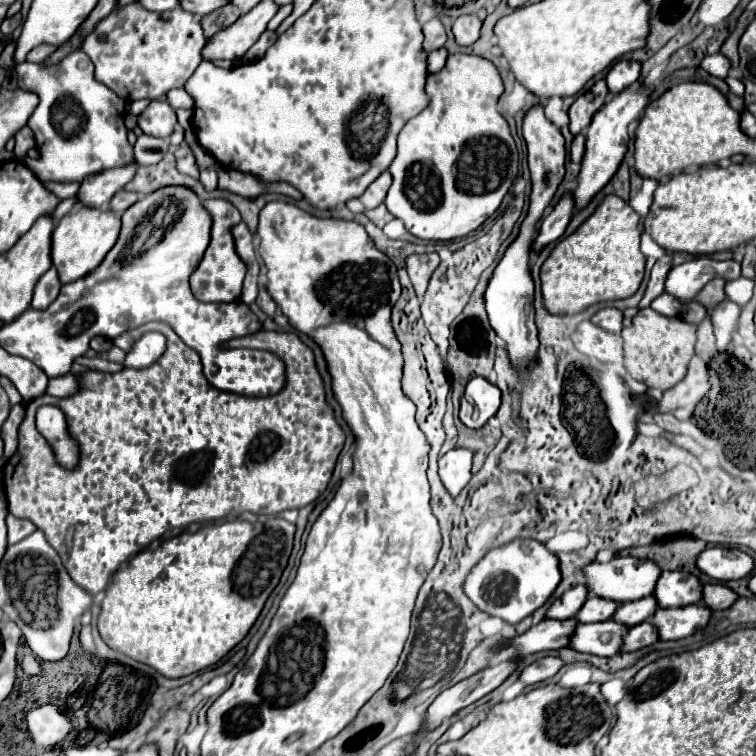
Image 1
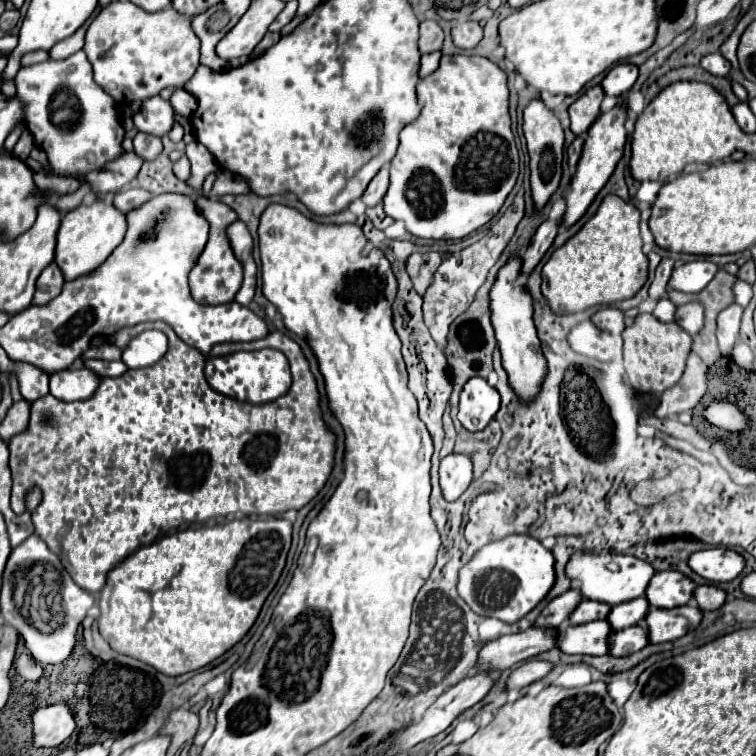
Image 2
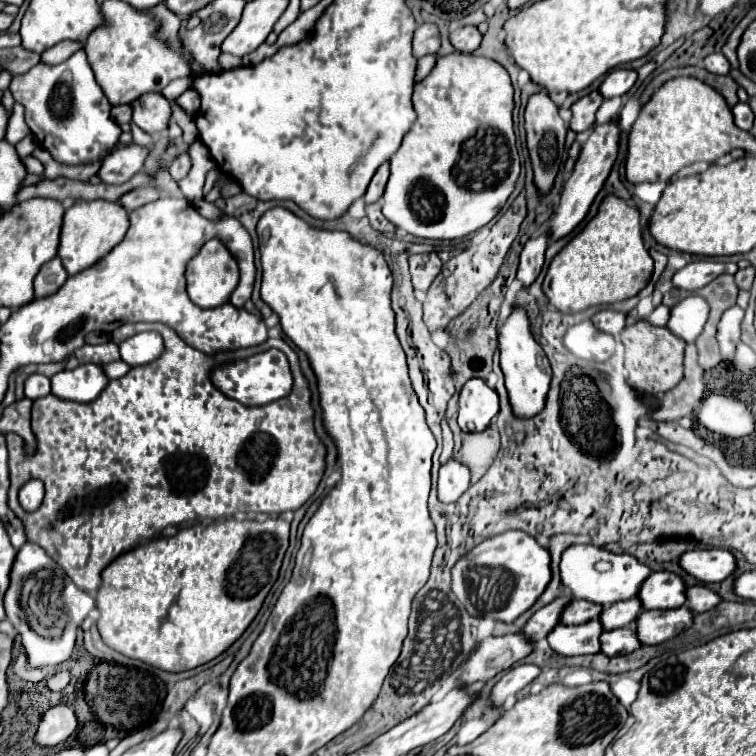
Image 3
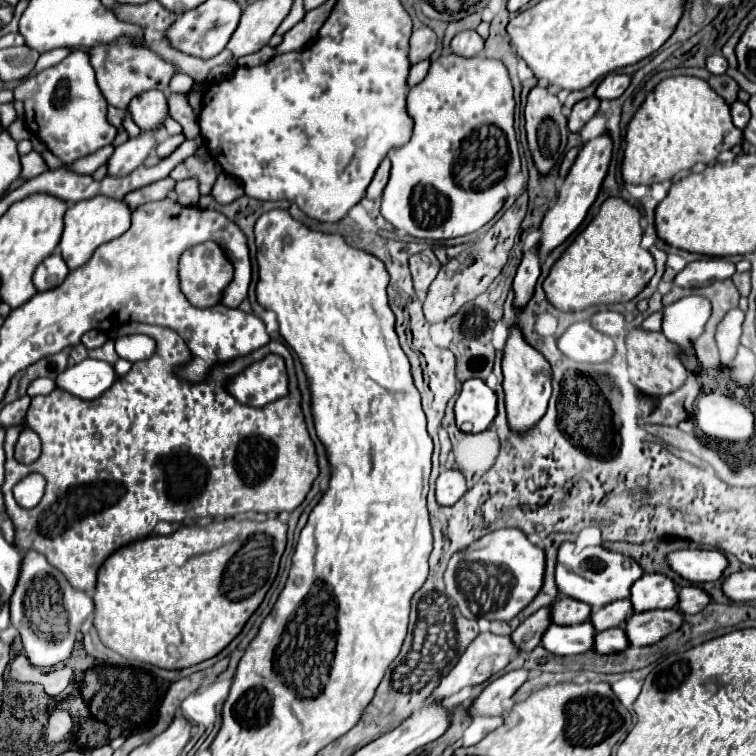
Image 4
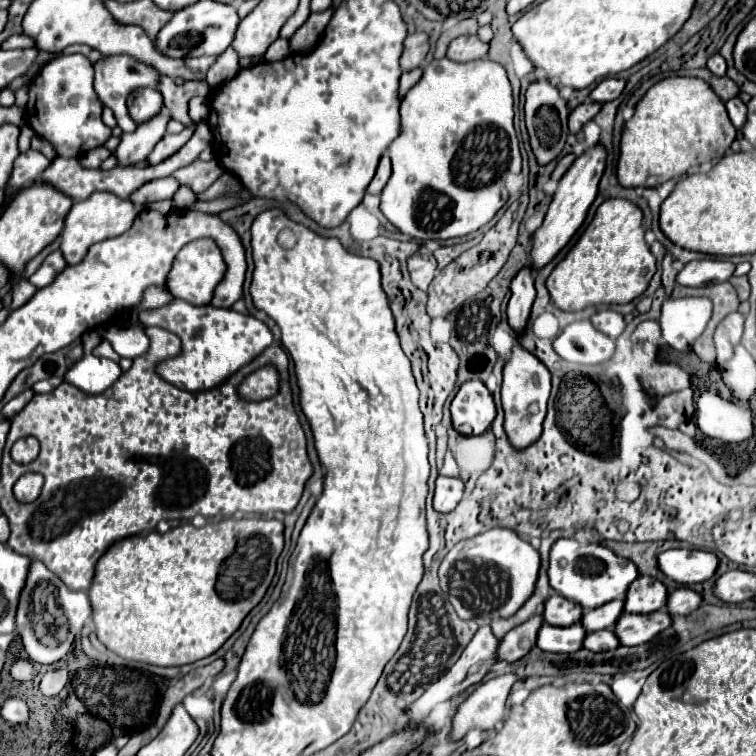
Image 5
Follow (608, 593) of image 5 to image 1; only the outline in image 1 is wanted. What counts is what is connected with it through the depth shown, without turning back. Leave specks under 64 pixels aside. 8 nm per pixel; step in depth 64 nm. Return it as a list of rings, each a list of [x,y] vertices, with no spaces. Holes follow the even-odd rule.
[[[618,556],[606,564],[602,564],[602,562],[588,564],[584,568],[584,574],[586,574],[586,584],[588,584],[590,594],[600,596],[600,598],[610,598],[610,600],[624,604],[624,602],[640,600],[640,598],[654,594],[656,582],[658,582],[662,570],[652,560],[642,560],[642,558],[634,558],[634,556]]]

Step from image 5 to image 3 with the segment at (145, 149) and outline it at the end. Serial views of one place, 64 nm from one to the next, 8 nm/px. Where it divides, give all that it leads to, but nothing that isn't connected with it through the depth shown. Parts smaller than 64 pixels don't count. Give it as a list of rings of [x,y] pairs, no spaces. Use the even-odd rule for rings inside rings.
[[[130,144],[126,148],[116,148],[100,166],[96,176],[102,180],[102,184],[124,184],[128,182],[136,172],[142,170],[144,160],[148,152],[136,144]]]

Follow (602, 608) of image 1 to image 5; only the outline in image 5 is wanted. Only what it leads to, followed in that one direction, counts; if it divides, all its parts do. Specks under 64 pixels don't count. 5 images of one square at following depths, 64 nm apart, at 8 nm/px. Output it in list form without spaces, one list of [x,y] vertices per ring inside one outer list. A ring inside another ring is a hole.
[[[552,594],[552,598],[548,598],[548,604],[544,604],[544,622],[552,626],[572,626],[580,620],[582,608],[560,594]]]

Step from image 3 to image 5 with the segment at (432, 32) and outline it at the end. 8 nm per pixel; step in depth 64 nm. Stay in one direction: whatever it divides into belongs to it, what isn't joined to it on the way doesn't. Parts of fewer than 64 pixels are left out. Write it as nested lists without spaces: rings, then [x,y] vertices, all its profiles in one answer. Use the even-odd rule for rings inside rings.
[[[422,32],[410,34],[406,38],[406,42],[404,42],[404,54],[402,54],[402,60],[400,60],[404,70],[412,70],[412,68],[420,66],[420,62],[424,62],[424,58],[426,58],[428,50],[430,50],[430,44],[428,44],[428,36],[426,34],[422,34]]]

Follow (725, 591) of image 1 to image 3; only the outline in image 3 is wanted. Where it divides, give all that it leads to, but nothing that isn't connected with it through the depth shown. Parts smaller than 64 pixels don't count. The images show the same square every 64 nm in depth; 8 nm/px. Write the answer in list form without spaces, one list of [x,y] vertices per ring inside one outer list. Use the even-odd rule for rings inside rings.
[[[690,586],[686,592],[686,598],[692,612],[708,612],[722,602],[722,598],[706,586]]]

